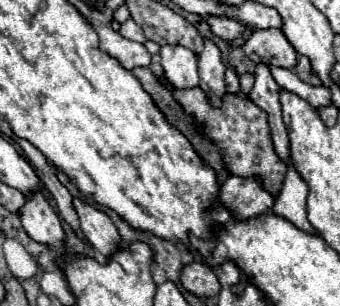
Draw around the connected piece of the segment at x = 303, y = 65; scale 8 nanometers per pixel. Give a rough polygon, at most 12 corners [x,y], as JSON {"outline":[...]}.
{"outline":[[306,57],[298,59],[294,67],[300,81],[322,85],[320,77],[312,71],[310,61]]}

